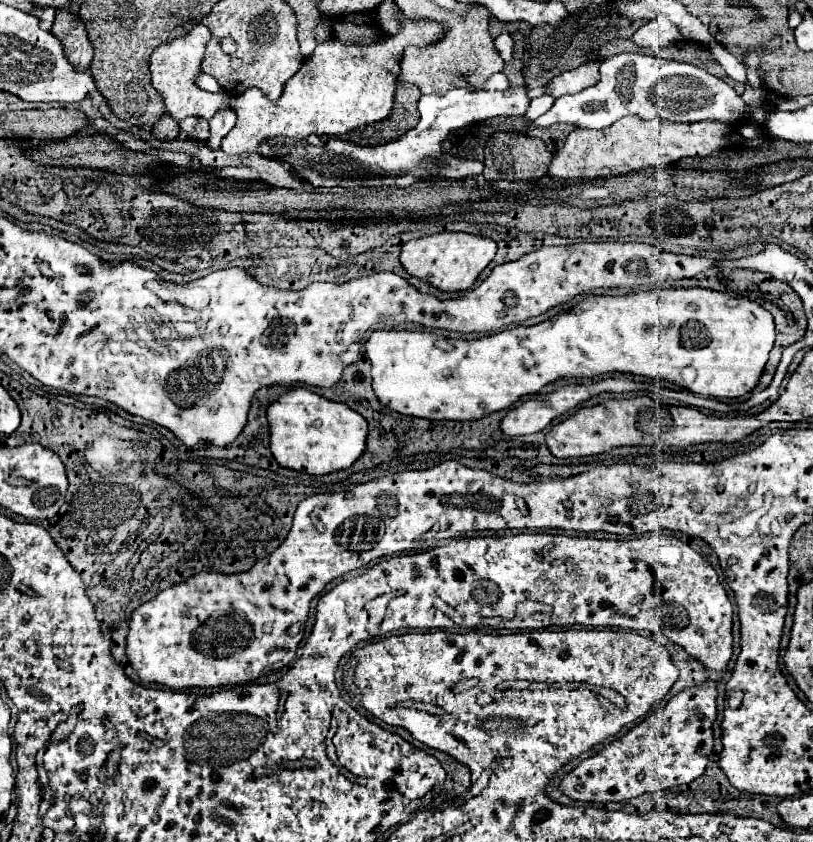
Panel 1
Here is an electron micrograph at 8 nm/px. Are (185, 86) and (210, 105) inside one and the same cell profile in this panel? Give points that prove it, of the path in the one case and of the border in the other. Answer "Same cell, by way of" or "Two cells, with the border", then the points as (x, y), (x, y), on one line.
Same cell, by way of (199, 95)

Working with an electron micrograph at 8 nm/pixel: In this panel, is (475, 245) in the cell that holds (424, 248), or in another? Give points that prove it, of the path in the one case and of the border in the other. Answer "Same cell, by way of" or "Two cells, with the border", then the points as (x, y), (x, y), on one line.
Same cell, by way of (448, 256)

